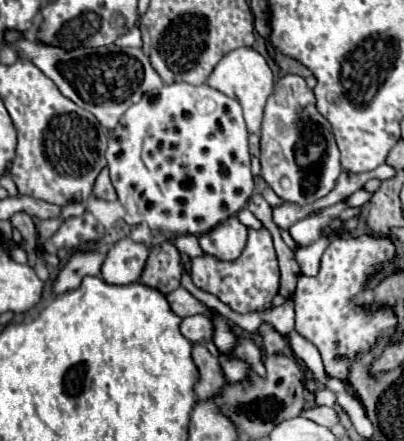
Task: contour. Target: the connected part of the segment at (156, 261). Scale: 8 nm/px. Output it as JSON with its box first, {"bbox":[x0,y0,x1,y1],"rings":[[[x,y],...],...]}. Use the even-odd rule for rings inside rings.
{"bbox":[139,243,181,295],"rings":[[[159,243],[151,249],[139,283],[167,295],[179,287],[179,279],[181,279],[179,265],[181,259],[177,247],[171,243]]]}

